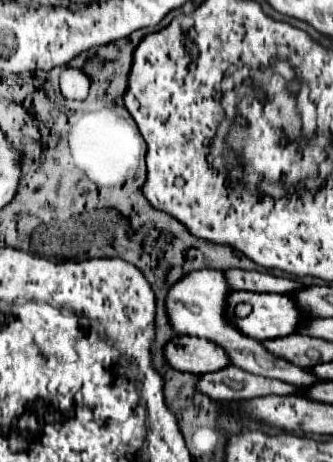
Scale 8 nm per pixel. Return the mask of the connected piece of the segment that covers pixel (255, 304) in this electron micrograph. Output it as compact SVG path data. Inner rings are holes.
M231 292L227 296L227 318L229 322L243 332L245 336L251 336L255 340L269 340L269 338L281 338L281 336L289 336L297 330L297 326L305 320L305 314L299 312L299 308L295 306L293 298L283 296L283 294L259 294L259 292ZM245 302L251 306L251 314L245 318L235 318L231 314L231 310L239 304Z

